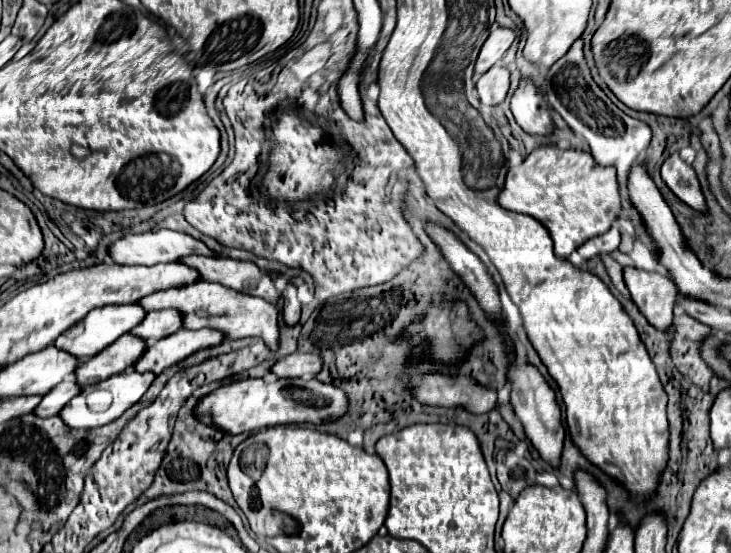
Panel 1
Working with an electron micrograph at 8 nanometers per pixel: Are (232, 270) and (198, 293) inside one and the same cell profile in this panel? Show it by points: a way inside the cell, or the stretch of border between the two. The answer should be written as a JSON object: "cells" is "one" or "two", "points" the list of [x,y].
{"cells":"two","points":[[200,280],[222,284],[239,292],[258,296],[277,306]]}

